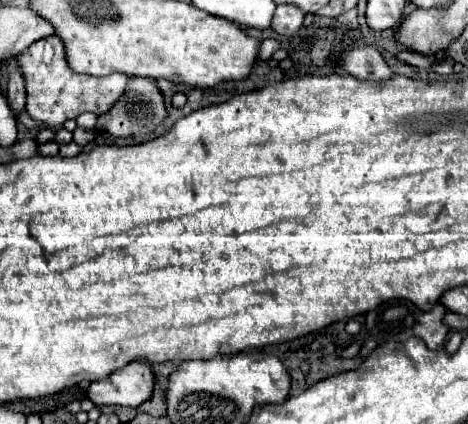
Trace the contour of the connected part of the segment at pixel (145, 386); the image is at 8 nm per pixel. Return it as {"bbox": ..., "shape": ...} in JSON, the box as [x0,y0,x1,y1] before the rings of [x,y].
{"bbox":[87,360,155,406],"shape":[[[135,360],[111,376],[95,380],[87,390],[87,398],[95,406],[141,406],[147,398],[151,398],[153,384],[155,374],[151,364]]]}

